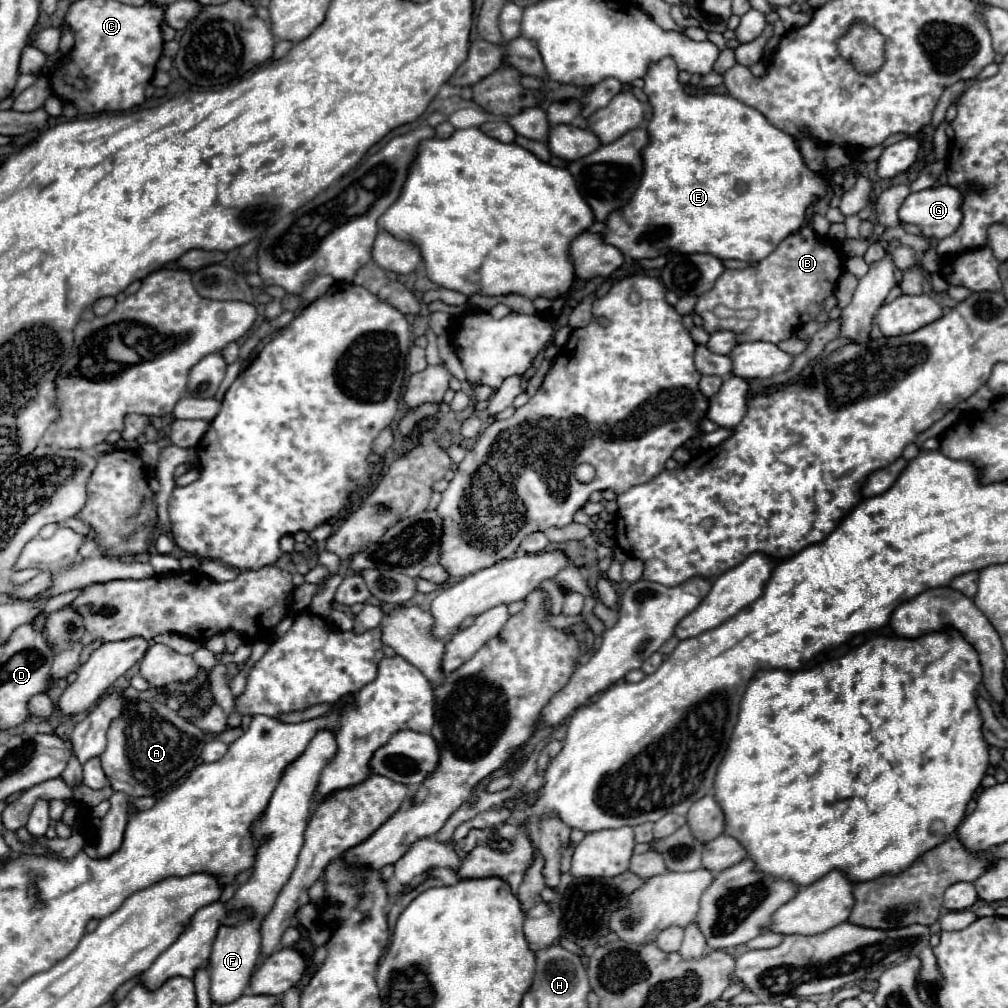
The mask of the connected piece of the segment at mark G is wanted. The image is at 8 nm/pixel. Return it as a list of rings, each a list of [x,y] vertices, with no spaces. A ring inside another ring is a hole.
[[[952,186],[912,192],[900,206],[900,222],[916,224],[924,238],[946,238],[962,220],[962,192]]]

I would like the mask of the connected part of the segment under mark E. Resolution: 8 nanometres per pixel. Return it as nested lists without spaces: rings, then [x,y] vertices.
[[[666,56],[656,64],[650,64],[648,74],[644,76],[644,94],[648,96],[648,104],[652,108],[652,118],[646,124],[646,132],[648,132],[648,144],[642,148],[642,162],[644,162],[644,172],[638,184],[638,190],[632,194],[630,202],[626,206],[622,206],[622,210],[614,210],[608,214],[606,220],[606,228],[602,230],[602,240],[614,248],[618,248],[624,258],[630,260],[642,260],[642,258],[658,258],[666,252],[680,252],[680,254],[712,254],[720,260],[726,258],[736,258],[736,260],[748,260],[748,262],[758,262],[762,258],[766,258],[786,236],[794,234],[800,230],[800,226],[804,224],[806,218],[806,208],[818,198],[824,196],[826,192],[826,184],[824,180],[806,168],[800,150],[796,148],[796,142],[792,136],[788,136],[786,132],[778,130],[776,126],[772,126],[758,110],[754,110],[752,106],[746,106],[742,102],[738,102],[736,98],[732,98],[730,94],[700,94],[700,96],[690,96],[684,92],[682,82],[678,80],[678,68],[676,62]]]

